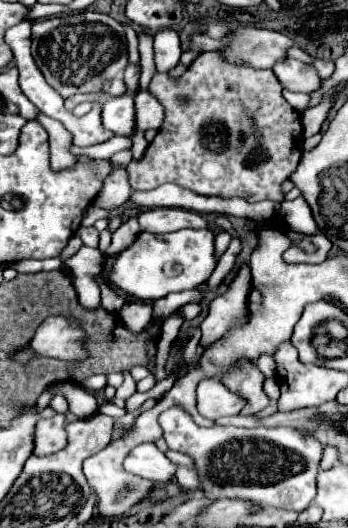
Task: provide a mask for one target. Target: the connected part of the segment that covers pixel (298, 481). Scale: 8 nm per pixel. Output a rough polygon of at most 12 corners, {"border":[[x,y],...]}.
{"border":[[159,416],[203,498],[303,512],[321,444],[293,428]]}

